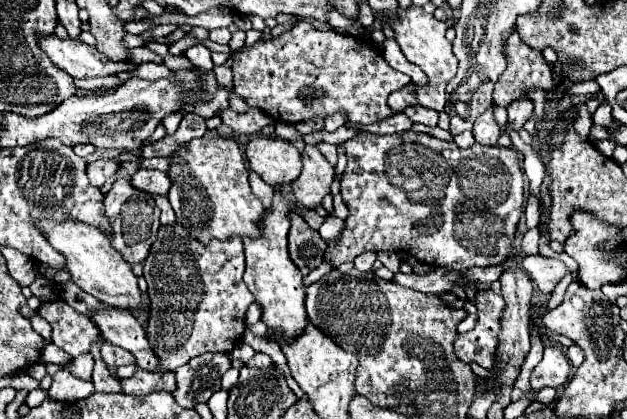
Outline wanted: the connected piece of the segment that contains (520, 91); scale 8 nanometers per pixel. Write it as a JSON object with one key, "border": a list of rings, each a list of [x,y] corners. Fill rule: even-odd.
{"border":[[[515,30],[507,40],[505,54],[509,66],[499,76],[493,90],[493,102],[497,106],[507,108],[511,102],[527,96],[531,88],[553,90],[555,80],[551,74],[551,66],[539,50],[531,50],[527,44],[523,44]]]}

